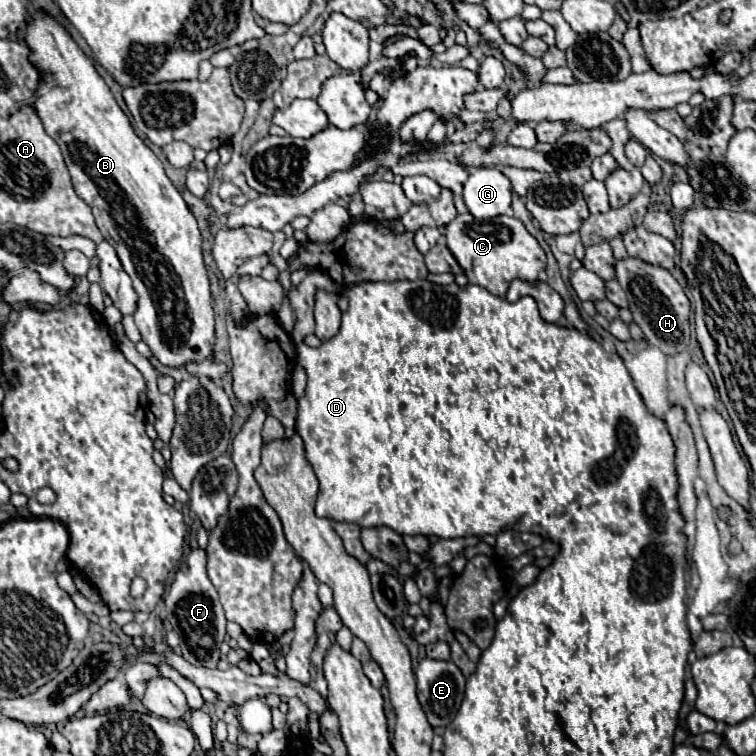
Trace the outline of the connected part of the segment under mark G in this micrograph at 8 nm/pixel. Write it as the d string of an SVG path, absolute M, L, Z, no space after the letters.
M476 168L464 182L462 198L474 218L490 220L508 212L512 186L498 168Z

